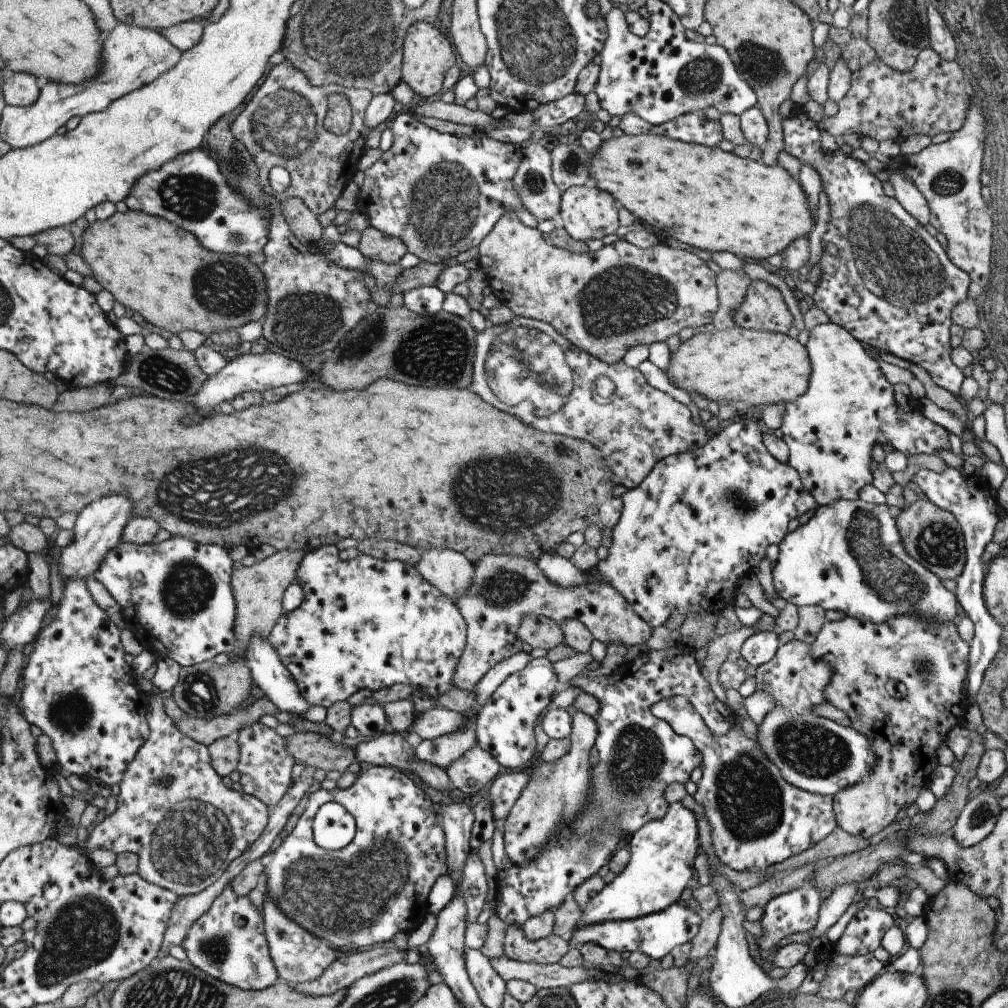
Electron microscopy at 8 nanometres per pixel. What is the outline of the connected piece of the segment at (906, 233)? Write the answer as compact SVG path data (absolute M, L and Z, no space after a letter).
M798 109L792 115L781 117L782 118L782 150L794 156L801 165L810 166L814 171L817 171L819 175L822 190L827 196L829 207L829 218L827 221L827 230L821 236L822 247L825 244L834 244L838 248L839 258L829 255L826 251L822 251L820 261L818 262L820 268L820 277L815 283L816 287L813 294L809 297L814 302L813 306L822 310L831 323L842 326L856 341L863 342L863 344L869 344L872 348L882 352L888 352L907 360L909 363L915 363L921 366L927 374L929 374L931 380L957 397L960 389L960 384L964 377L960 372L960 368L957 368L950 359L950 347L949 347L949 326L951 326L950 312L953 306L958 302L961 302L967 297L967 286L969 286L970 278L968 274L965 274L960 268L957 268L948 258L946 252L937 243L937 240L932 236L929 236L925 232L925 228L922 224L919 224L902 206L895 200L895 197L887 197L883 193L881 187L881 181L879 181L874 175L869 172L869 169L865 166L865 163L853 158L851 155L846 155L841 151L822 151L819 147L819 136L821 132L817 129L816 122L811 120L802 110Z

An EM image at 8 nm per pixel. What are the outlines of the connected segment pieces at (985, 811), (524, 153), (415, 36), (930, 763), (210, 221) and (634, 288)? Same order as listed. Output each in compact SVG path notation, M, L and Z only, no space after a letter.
M988 791L969 796L951 828L952 837L960 847L977 844L991 832L1000 811L998 800Z
M538 143L521 148L521 160L512 185L519 200L538 221L551 219L559 212L560 192L552 181L550 152Z
M414 22L406 30L402 40L402 60L400 78L411 88L415 95L427 100L436 98L442 92L445 73L454 65L455 56L445 36L431 23Z
M915 613L895 615L891 620L883 621L879 624L872 623L871 621L860 621L859 619L846 616L839 621L825 621L819 629L815 640L810 644L811 656L815 660L823 660L823 662L828 663L832 668L830 680L827 681L826 687L824 688L825 701L845 713L845 716L850 720L850 726L853 727L853 730L865 736L869 741L870 749L873 751L875 757L874 765L870 768L870 772L867 773L864 781L861 781L859 785L839 789L832 796L832 811L836 826L846 833L869 839L870 836L875 836L879 830L887 828L894 821L895 814L901 808L907 808L910 804L916 802L920 790L927 788L931 773L939 764L937 762L936 750L943 744L946 734L953 727L963 724L963 716L965 716L966 705L969 702L967 694L965 694L969 643L963 641L957 635L959 632L957 626L955 621L928 621Z
M201 147L167 162L159 170L147 173L141 177L124 200L127 208L163 216L181 228L193 232L197 238L203 238L203 244L215 252L245 255L246 257L257 252L264 252L270 241L270 224L273 215L252 203L245 195L230 185L227 177L220 171L221 164L210 154L207 147Z
M506 211L505 214L497 220L490 232L488 232L483 240L477 245L478 267L486 276L488 286L492 290L493 296L509 308L515 317L525 317L528 319L535 319L546 322L551 325L562 337L565 337L577 349L589 353L592 357L598 358L604 363L611 364L621 361L624 354L635 345L647 345L657 342L665 341L669 336L677 334L682 328L699 328L703 324L708 324L712 321L713 313L718 307L718 294L716 289L716 274L713 273L706 265L705 261L698 258L695 254L687 252L687 250L670 248L669 246L658 242L656 245L649 246L649 248L640 249L633 246L630 242L620 238L610 245L603 245L603 247L596 251L589 251L583 253L572 253L571 251L547 245L541 233L538 230L526 227L521 224L521 221L516 217L516 214L511 211Z

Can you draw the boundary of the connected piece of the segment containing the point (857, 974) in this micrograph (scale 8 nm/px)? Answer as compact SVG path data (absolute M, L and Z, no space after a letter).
M834 945L820 947L818 962L827 965L827 975L819 983L817 994L827 1000L843 997L847 990L859 992L873 981L885 963L877 961L872 953L866 955L839 955Z

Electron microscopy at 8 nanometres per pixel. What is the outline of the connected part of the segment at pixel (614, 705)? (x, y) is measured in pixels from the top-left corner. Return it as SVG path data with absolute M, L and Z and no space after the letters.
M675 644L669 648L660 650L648 650L641 653L636 661L623 662L611 674L588 678L581 676L581 672L574 676L569 685L575 685L590 694L598 702L598 711L593 717L596 722L597 736L594 746L597 749L597 763L590 770L590 795L584 809L578 817L562 830L561 837L557 841L551 841L545 849L539 849L533 861L525 866L518 867L508 860L504 851L503 831L504 819L508 810L518 799L522 788L529 782L526 771L509 773L493 779L489 790L483 797L492 802L492 817L494 831L491 840L492 860L495 866L494 882L496 891L494 910L497 918L506 926L517 925L520 927L528 918L539 916L545 911L553 911L555 906L575 890L584 880L599 872L603 864L607 864L609 858L620 848L625 846L630 836L641 828L646 822L663 818L668 802L664 797L664 790L671 783L685 783L689 780L689 774L694 768L702 764L702 756L699 749L689 737L678 735L665 721L658 721L651 713L650 706L661 699L674 696L685 697L694 709L700 714L706 727L713 733L725 736L732 727L732 716L719 705L709 683L699 672L698 662L694 653Z

